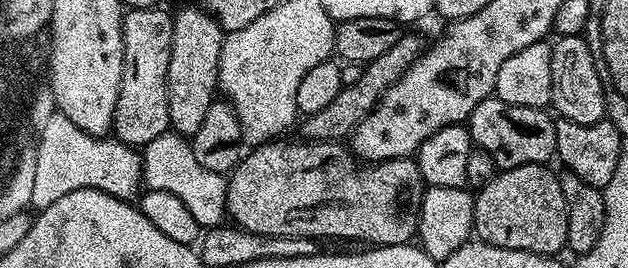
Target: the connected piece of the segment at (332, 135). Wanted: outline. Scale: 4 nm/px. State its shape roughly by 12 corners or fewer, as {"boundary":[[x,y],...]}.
{"boundary":[[400,35],[297,128],[305,140],[346,141],[423,53]]}

